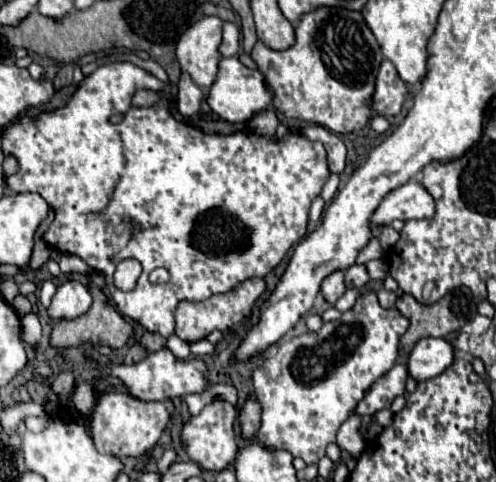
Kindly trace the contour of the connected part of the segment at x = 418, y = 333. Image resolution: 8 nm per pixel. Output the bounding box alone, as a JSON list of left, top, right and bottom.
[395,287,477,357]

